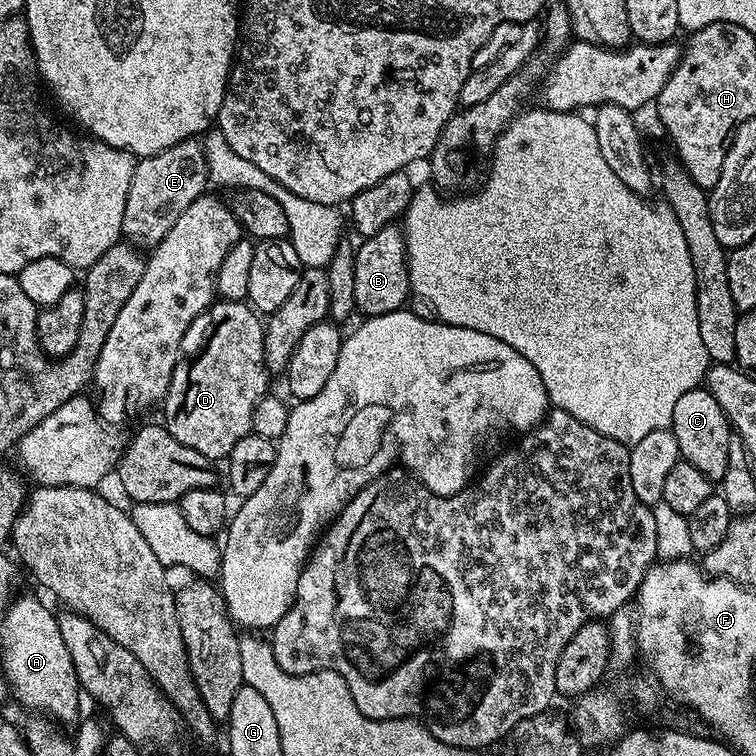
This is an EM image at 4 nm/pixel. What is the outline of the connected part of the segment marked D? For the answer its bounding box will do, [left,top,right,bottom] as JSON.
[162,300,270,462]

